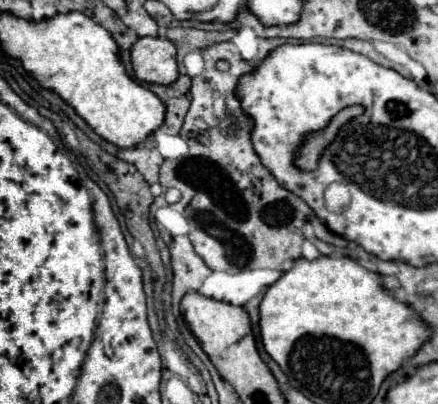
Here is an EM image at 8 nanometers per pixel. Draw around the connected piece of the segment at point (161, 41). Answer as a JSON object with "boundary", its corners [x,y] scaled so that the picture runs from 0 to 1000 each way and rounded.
{"boundary":[[[333,89],[301,114],[311,193],[347,208],[397,208],[406,193],[402,114],[384,94]]]}

